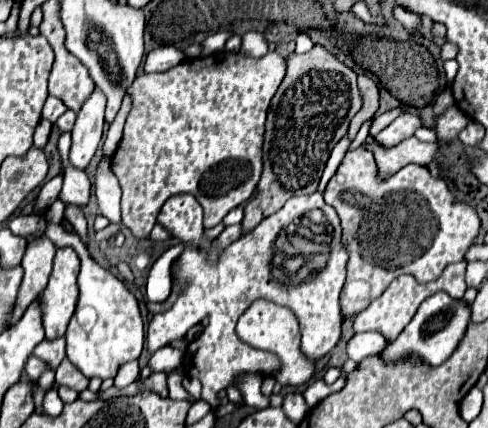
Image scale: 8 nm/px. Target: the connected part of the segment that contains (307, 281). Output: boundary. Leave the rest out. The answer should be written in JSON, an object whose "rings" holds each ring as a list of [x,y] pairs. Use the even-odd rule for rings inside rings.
{"rings":[[[316,191],[312,195],[294,196],[288,200],[288,203],[274,215],[270,215],[266,221],[262,221],[256,229],[252,229],[250,233],[242,235],[238,241],[230,243],[228,247],[224,247],[222,251],[218,251],[218,259],[216,263],[212,263],[208,259],[208,253],[210,253],[210,245],[212,241],[206,241],[204,239],[204,229],[202,229],[202,213],[200,213],[200,203],[192,197],[192,195],[174,195],[170,197],[164,207],[160,209],[158,213],[158,219],[156,223],[160,223],[174,239],[178,239],[178,243],[184,245],[184,251],[180,255],[180,265],[178,265],[178,281],[184,281],[186,283],[186,291],[176,299],[176,303],[168,309],[168,311],[162,311],[162,313],[155,314],[150,321],[150,331],[148,331],[148,351],[154,353],[163,346],[170,344],[175,340],[185,337],[187,331],[190,329],[190,325],[194,323],[202,323],[204,319],[208,319],[208,325],[203,329],[201,334],[195,338],[188,345],[186,349],[186,359],[184,359],[184,371],[190,375],[190,377],[198,377],[200,383],[204,385],[204,393],[202,393],[202,399],[212,407],[216,409],[218,407],[218,391],[220,389],[226,389],[226,387],[232,387],[236,385],[236,381],[240,379],[240,375],[246,375],[246,373],[254,373],[254,375],[260,375],[260,377],[270,377],[270,375],[276,375],[278,369],[281,366],[281,361],[276,355],[268,351],[258,351],[250,345],[246,345],[244,341],[240,341],[236,337],[236,321],[238,317],[250,307],[250,303],[254,299],[268,299],[268,301],[274,301],[278,305],[286,305],[294,311],[294,315],[298,317],[300,321],[300,329],[302,329],[302,353],[312,359],[312,361],[318,361],[322,359],[326,353],[330,353],[336,343],[340,341],[340,335],[342,335],[342,311],[340,311],[340,291],[344,287],[344,281],[346,281],[346,263],[348,263],[348,251],[346,247],[342,245],[342,229],[340,229],[340,219],[336,215],[336,211],[325,205],[323,195]],[[310,209],[326,209],[324,215],[322,211],[310,211],[310,215],[304,215],[306,210]],[[296,219],[296,225],[294,225],[294,233],[296,235],[296,253],[292,251],[292,255],[286,255],[286,257],[292,257],[292,261],[274,261],[274,243],[276,238],[280,235],[282,228],[286,227],[286,223],[292,223]],[[274,263],[280,267],[280,269],[286,269],[286,281],[280,279],[280,269],[274,267]]]}

